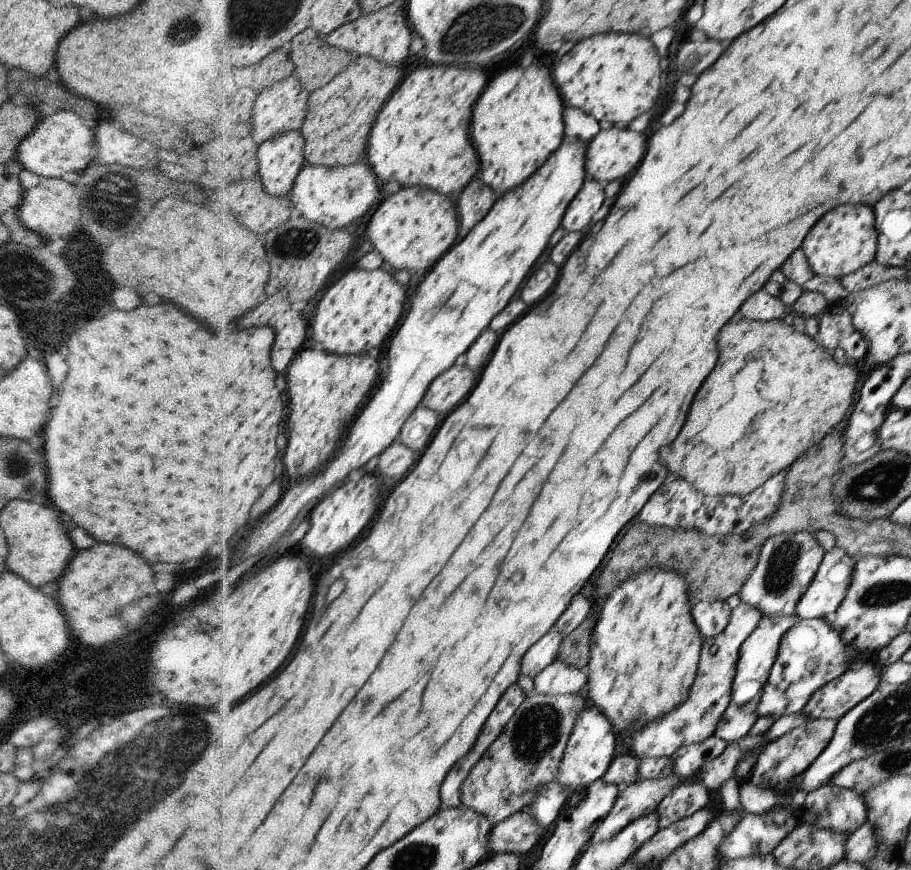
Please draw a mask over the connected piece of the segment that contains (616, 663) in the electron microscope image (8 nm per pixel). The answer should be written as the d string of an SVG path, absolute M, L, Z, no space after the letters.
M660 566L636 573L630 582L622 584L602 606L598 622L591 634L589 661L586 666L589 682L585 692L591 704L606 715L614 730L637 733L652 721L658 721L672 713L689 698L698 672L704 641L697 626L692 622L690 605L692 604L689 601L685 579Z

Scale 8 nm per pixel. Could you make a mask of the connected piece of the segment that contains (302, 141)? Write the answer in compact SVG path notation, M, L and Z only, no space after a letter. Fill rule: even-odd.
M290 131L271 138L259 148L260 175L270 194L288 197L297 185L298 177L308 165L307 140L302 131Z

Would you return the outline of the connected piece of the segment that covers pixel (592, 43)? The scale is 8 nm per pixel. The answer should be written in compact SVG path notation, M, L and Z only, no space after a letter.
M598 34L578 42L569 50L554 68L554 78L562 98L573 107L592 115L601 125L629 124L637 116L648 112L660 96L660 58L650 38L628 34Z

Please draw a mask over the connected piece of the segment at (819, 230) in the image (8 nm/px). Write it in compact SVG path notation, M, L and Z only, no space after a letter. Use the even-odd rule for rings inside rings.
M840 206L838 210L830 210L814 230L810 230L810 238L806 238L806 246L801 246L805 257L815 274L841 280L850 273L875 260L877 254L876 212L870 206Z

